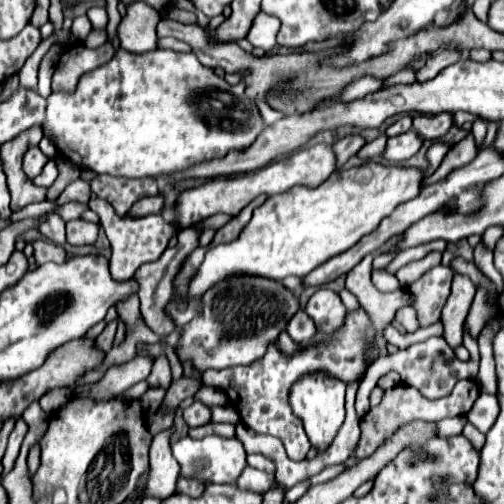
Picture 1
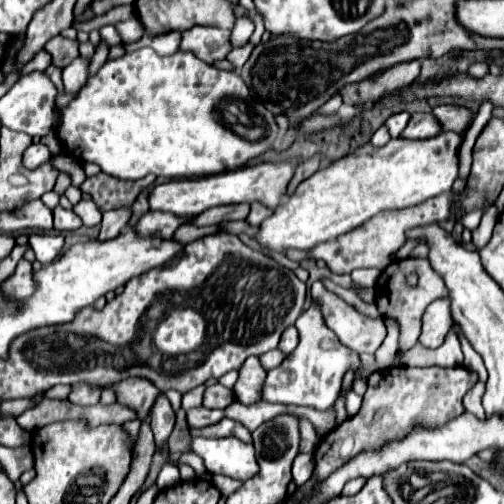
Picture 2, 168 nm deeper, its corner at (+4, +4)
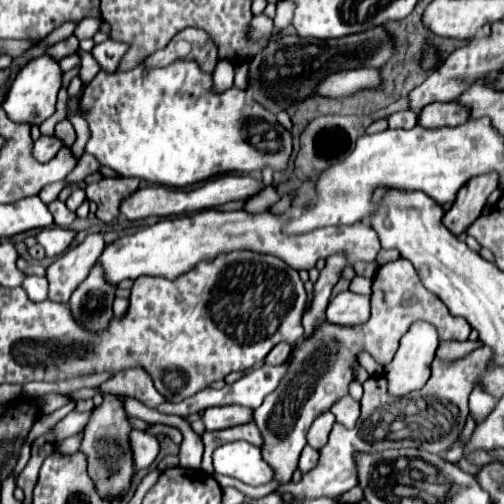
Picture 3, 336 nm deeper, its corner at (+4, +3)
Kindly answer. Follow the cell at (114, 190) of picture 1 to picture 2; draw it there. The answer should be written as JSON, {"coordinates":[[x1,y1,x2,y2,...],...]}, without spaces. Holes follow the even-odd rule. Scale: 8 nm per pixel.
{"coordinates":[[100,172,98,176,86,178,86,182,80,186,82,192,88,192,92,200,98,204,98,210,118,210,130,206,140,190,150,186,156,176,146,176,140,180,120,180,110,174]]}

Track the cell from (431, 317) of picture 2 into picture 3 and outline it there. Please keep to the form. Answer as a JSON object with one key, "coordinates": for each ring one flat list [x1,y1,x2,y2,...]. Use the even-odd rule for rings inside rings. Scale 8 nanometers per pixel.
{"coordinates":[[416,321,400,341,396,357,386,365,390,393,404,397,422,389,430,377,430,363,438,347,438,331,428,321]]}

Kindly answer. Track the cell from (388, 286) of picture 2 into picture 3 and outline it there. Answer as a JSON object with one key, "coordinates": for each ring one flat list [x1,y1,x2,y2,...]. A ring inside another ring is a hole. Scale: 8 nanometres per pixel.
{"coordinates":[[402,257,378,269,370,303,372,317,358,329,342,329,340,325,330,325,326,321,322,333,314,333,314,337,298,349,298,365,294,365,294,373,290,373,290,377,286,377,286,381,282,381,282,385,254,411,254,423,262,435,262,457,274,469,276,483,292,481,292,473,296,471,300,453,306,445,308,427,318,413,330,409,332,403,348,393,348,385,354,379,354,373,350,373,350,357,356,359,360,349,372,353,380,365,388,365,396,355,402,335,418,319,436,325,440,339,466,341,472,331,466,321,450,315,446,305,422,285,414,265]]}

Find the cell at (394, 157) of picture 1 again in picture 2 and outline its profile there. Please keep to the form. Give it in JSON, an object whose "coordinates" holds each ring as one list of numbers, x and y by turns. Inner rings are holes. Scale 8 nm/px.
{"coordinates":[[412,114,406,130,402,132,402,138,432,138,438,136,438,132,442,130,442,126,438,124,438,120,434,120,434,114]]}

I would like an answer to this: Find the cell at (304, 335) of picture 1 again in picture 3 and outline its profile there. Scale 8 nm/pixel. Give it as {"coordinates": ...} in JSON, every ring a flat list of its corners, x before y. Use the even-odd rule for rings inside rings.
{"coordinates":[[286,341,278,343,278,345,268,353,266,363,268,363,268,365,280,365,282,361,286,361,286,357,290,357,290,349,292,349,290,343,286,343]]}

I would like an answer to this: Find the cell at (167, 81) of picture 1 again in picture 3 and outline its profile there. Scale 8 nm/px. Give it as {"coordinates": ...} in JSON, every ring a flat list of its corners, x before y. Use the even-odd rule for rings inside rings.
{"coordinates":[[174,61,168,67,154,69,144,69,144,63,138,63,130,71,100,71,86,85,80,105,90,127,90,141,84,151,118,175,138,177,148,183,188,187,214,175,250,173,266,165,274,167,274,171,282,171,292,153,292,135,278,123,276,115,266,111,260,103,248,101,246,91,238,87,216,93,212,75,204,73,194,61]]}

